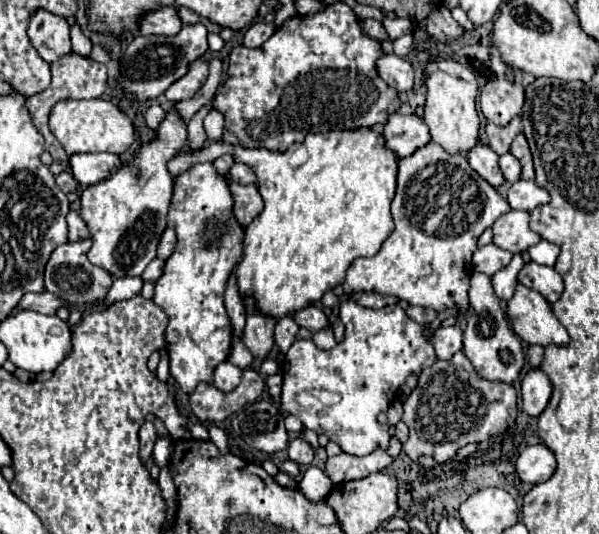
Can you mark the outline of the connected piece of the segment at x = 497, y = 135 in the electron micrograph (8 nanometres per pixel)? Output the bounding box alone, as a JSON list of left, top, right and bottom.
[486,118,522,154]

